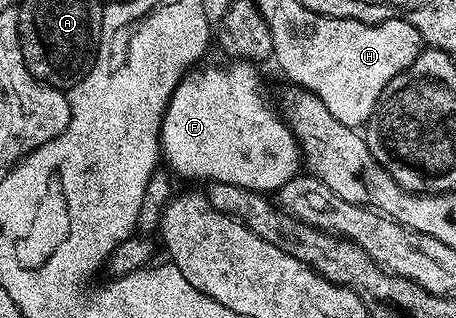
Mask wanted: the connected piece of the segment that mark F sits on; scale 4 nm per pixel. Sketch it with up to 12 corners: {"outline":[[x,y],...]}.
{"outline":[[247,62],[192,71],[159,129],[176,177],[278,191],[298,144]]}

